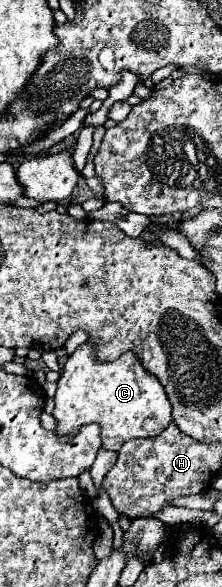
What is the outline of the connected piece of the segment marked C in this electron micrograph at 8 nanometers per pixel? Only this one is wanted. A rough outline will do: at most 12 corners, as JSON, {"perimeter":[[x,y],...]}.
{"perimeter":[[134,351],[66,359],[56,433],[100,423],[102,447],[162,433],[172,407]]}

